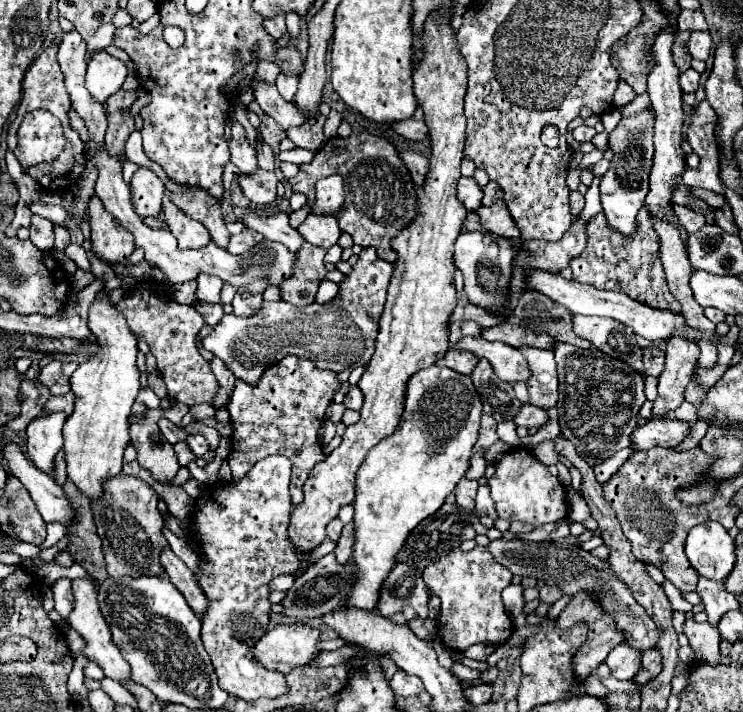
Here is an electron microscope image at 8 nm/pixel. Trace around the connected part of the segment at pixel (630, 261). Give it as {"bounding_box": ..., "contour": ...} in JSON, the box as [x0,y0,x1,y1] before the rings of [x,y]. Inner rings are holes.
{"bounding_box":[570,207,680,311],"contour":[[[646,207],[640,211],[640,231],[636,231],[636,235],[622,235],[614,231],[612,227],[608,227],[604,213],[598,213],[586,223],[586,237],[586,249],[570,261],[574,281],[588,283],[600,290],[626,293],[628,297],[648,307],[680,311],[680,303],[676,303],[674,295],[668,291],[668,285],[664,283],[664,269],[660,267],[658,259],[660,243],[656,239],[656,231],[652,227]]]}

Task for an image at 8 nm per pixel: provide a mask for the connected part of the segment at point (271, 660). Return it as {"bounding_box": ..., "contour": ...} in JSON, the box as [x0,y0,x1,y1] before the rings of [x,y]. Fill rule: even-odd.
{"bounding_box":[252,625,320,673],"contour":[[[278,625],[252,647],[252,659],[266,669],[282,673],[292,671],[296,665],[308,665],[318,649],[320,631],[310,625]]]}

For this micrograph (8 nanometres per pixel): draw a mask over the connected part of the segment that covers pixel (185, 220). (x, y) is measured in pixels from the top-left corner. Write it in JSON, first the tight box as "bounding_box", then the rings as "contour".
{"bounding_box":[162,190,212,249],"contour":[[[166,190],[162,199],[162,215],[164,221],[168,223],[172,235],[178,239],[180,249],[202,249],[206,247],[212,239],[208,229],[202,223],[196,223],[188,215],[184,215],[174,203],[169,199],[172,192]]]}

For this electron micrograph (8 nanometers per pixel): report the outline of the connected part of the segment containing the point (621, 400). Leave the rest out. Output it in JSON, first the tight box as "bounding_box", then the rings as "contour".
{"bounding_box":[554,343,646,465],"contour":[[[556,343],[554,353],[560,379],[560,403],[556,409],[562,435],[576,445],[576,451],[590,465],[596,465],[600,457],[606,459],[628,447],[628,435],[632,435],[632,427],[638,423],[638,411],[646,401],[644,375],[596,347],[578,349]]]}

